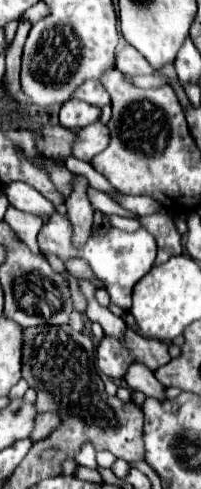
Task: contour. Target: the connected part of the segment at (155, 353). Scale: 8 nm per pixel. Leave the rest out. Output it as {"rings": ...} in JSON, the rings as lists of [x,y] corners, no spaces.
{"rings":[[[127,329],[123,341],[111,339],[107,335],[101,339],[97,347],[97,365],[107,377],[121,379],[131,359],[145,363],[151,367],[151,371],[155,371],[171,361],[169,345],[157,339],[145,339],[131,329]]]}

